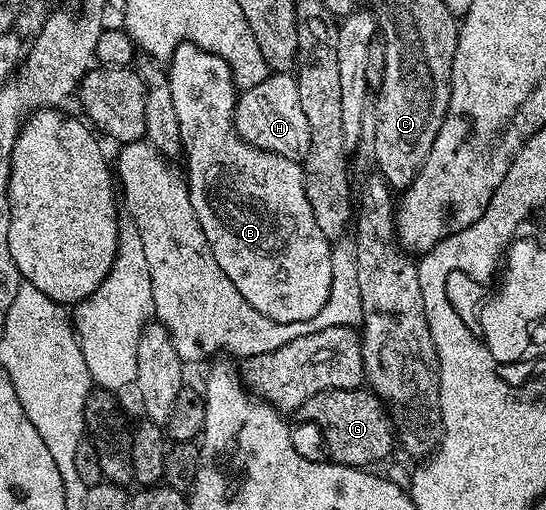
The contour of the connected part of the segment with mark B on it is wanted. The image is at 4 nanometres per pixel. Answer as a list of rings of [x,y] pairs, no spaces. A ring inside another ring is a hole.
[[[189,43],[178,45],[176,51],[168,58],[168,72],[170,86],[172,87],[172,103],[176,107],[176,119],[180,123],[180,139],[182,140],[182,153],[186,157],[186,173],[184,180],[190,191],[190,202],[196,211],[196,215],[202,224],[204,235],[208,239],[208,247],[212,247],[212,255],[216,255],[216,263],[220,263],[220,271],[232,279],[232,287],[260,311],[260,315],[268,315],[276,323],[300,323],[304,319],[312,319],[320,315],[320,307],[328,303],[328,291],[332,287],[332,259],[330,258],[331,242],[326,240],[324,231],[316,227],[316,215],[312,215],[312,207],[308,207],[308,195],[306,194],[306,174],[303,166],[292,159],[284,159],[284,155],[269,153],[263,149],[257,149],[248,144],[234,126],[234,105],[238,102],[238,93],[234,83],[234,72],[220,59],[220,55],[212,55],[200,47]]]

